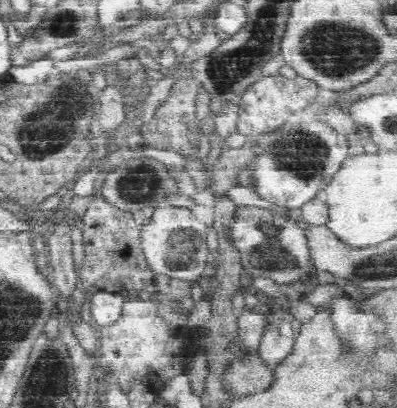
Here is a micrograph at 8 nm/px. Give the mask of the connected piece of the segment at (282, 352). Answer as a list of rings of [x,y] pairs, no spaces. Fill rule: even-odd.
[[[268,300],[266,304],[272,313],[268,316],[268,325],[257,354],[266,360],[266,364],[276,368],[291,353],[302,324],[273,301]]]

